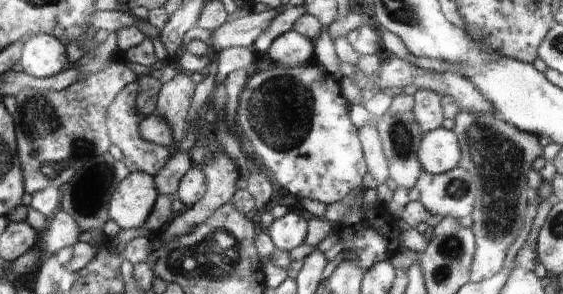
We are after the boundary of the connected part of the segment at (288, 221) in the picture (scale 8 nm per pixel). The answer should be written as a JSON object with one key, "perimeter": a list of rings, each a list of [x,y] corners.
{"perimeter":[[[291,210],[287,215],[275,219],[265,230],[276,248],[289,252],[297,249],[306,239],[308,223],[304,217],[296,215],[296,212]]]}

